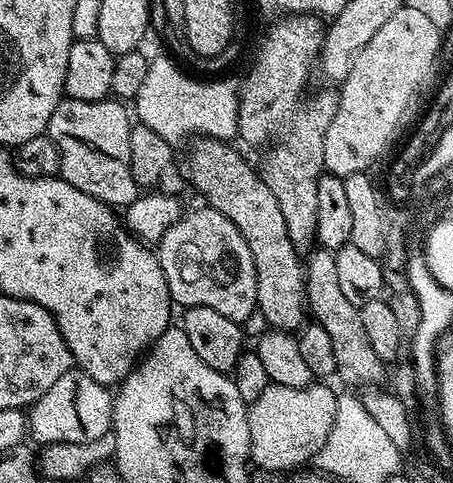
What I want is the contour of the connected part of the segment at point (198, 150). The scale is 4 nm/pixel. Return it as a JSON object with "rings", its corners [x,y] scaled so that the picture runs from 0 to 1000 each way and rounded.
{"rings":[[[457,284],[435,286],[426,296],[415,321],[413,377],[433,385],[457,427],[517,458],[517,474],[534,482],[552,513],[552,532],[561,532],[572,658],[583,658],[598,683],[660,687],[675,660],[675,553],[664,522],[631,482],[631,458],[605,400],[596,400],[596,383],[587,383],[581,360],[567,348],[563,354],[510,298]]]}

